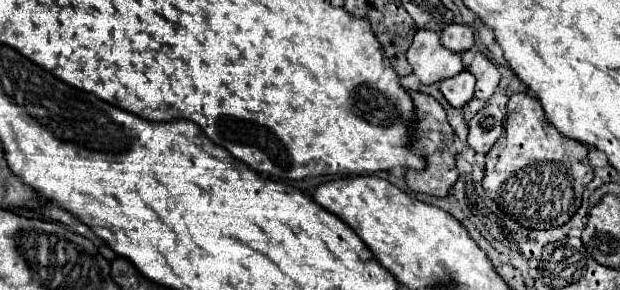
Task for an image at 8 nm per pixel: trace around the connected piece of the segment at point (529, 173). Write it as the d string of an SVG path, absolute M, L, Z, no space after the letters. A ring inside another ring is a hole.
M525 93L513 95L507 103L503 143L485 155L483 187L487 195L523 227L551 229L567 223L581 207L581 195L593 179L587 147L555 133L539 101Z

